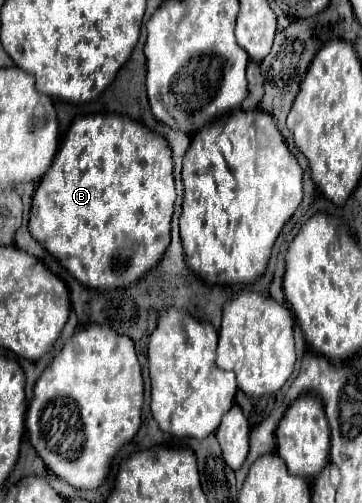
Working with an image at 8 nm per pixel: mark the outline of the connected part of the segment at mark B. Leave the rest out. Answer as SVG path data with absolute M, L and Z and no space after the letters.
M116 114L78 117L70 125L48 173L40 179L40 187L34 191L30 233L84 287L118 289L136 283L156 267L170 245L170 221L176 199L172 169L168 141L146 125Z

